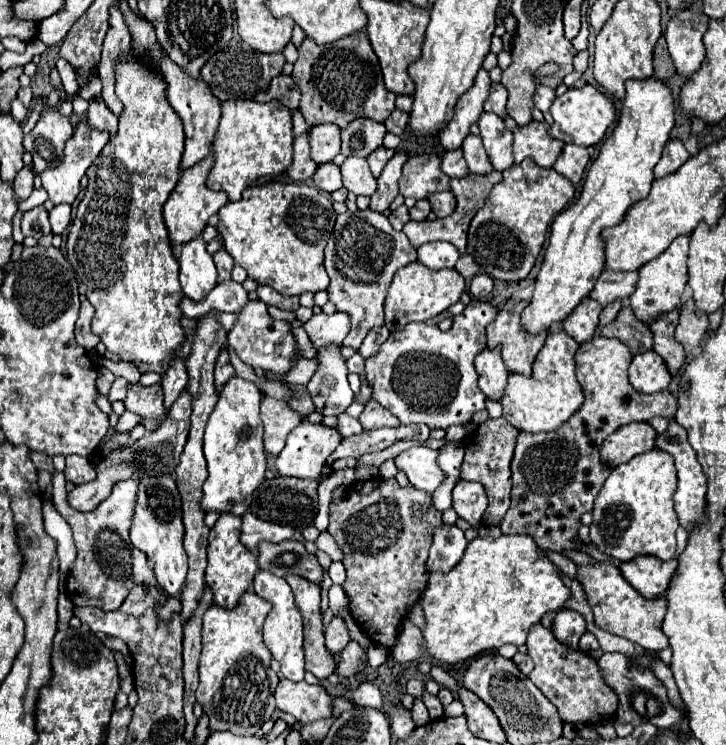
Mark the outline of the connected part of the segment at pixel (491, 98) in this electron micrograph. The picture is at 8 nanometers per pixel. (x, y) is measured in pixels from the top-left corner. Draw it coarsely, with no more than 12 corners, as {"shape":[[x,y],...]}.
{"shape":[[492,84],[484,102],[486,112],[506,116],[508,92]]}

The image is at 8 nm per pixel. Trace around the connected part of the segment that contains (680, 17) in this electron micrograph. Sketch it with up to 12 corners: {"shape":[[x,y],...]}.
{"shape":[[686,8],[666,24],[676,72],[692,76],[704,60],[710,18]]}

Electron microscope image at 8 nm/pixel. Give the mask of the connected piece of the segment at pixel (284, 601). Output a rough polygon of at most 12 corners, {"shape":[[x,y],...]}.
{"shape":[[260,570],[252,590],[272,604],[264,644],[284,678],[304,680],[302,616],[284,578]]}

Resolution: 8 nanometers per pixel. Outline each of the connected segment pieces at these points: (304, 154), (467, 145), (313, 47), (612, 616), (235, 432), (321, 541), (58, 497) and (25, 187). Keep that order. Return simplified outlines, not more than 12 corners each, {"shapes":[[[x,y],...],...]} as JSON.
{"shapes":[[[308,134],[294,140],[294,158],[286,176],[306,182],[316,172]],[[468,134],[462,154],[468,170],[490,174],[492,164],[482,148],[482,138]],[[364,30],[298,46],[292,80],[308,126],[384,122],[384,88]],[[612,562],[578,564],[594,624],[646,650],[662,636],[666,598],[648,600]],[[228,344],[234,376],[206,424],[200,510],[242,516],[264,480],[258,378]],[[322,532],[316,540],[316,548],[326,552],[332,560],[342,560],[342,550]],[[64,472],[52,502],[70,524],[74,606],[118,610],[156,586],[128,530],[138,480],[120,480],[92,512],[70,508]],[[26,166],[14,178],[18,200],[26,200],[34,190],[32,166]]]}

